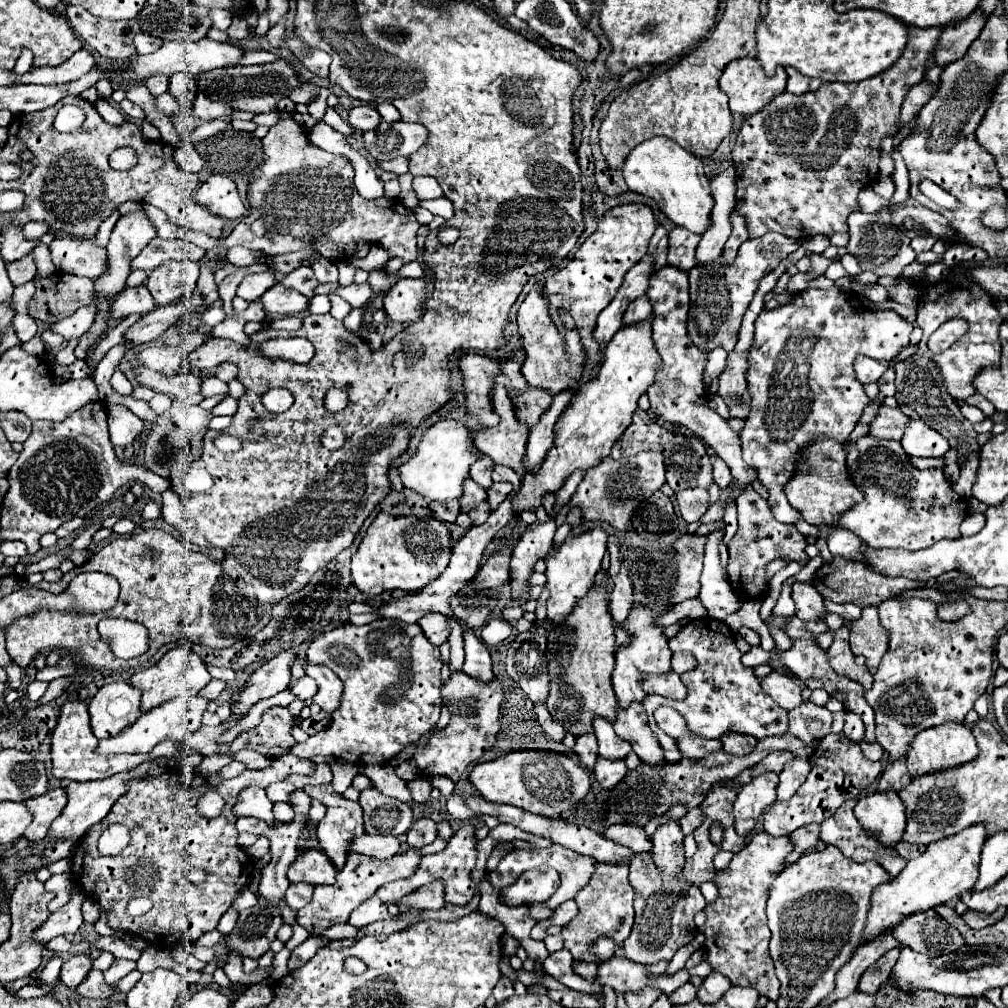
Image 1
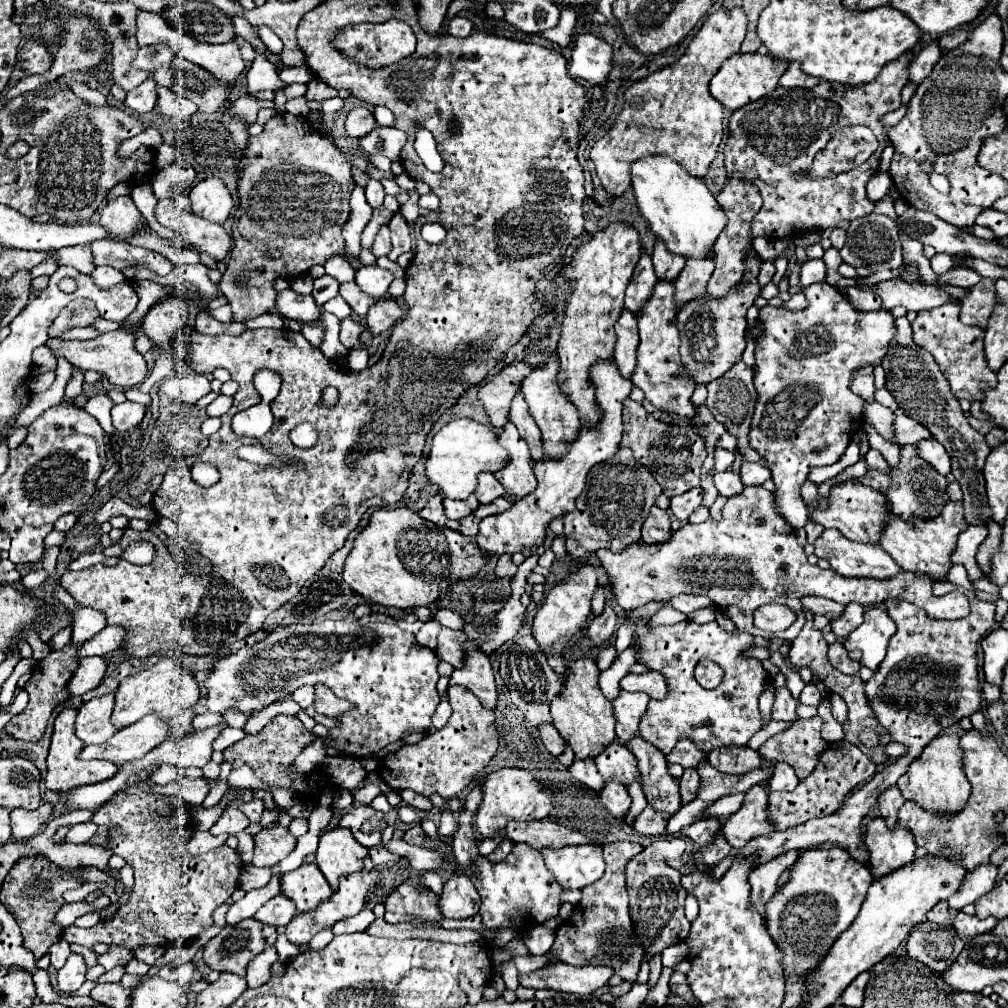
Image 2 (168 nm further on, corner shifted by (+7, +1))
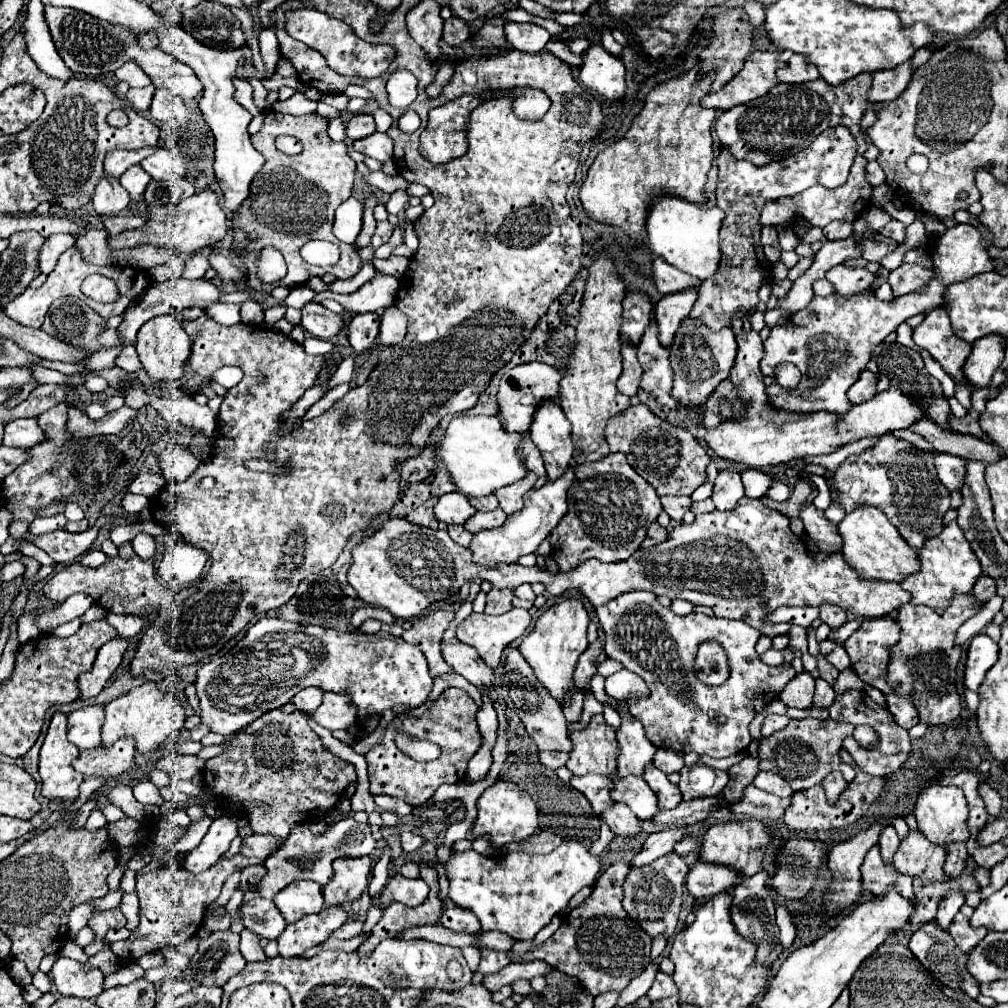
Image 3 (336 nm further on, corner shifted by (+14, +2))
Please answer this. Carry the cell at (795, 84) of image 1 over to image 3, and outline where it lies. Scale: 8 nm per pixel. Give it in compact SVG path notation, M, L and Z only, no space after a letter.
M791 55L787 67L777 71L779 83L805 83L813 81L819 77L819 71L813 63L809 63L807 57L803 55Z

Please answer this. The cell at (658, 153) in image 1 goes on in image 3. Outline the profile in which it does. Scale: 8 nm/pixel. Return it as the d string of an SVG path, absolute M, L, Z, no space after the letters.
M659 197L655 199L653 207L649 209L647 217L647 243L655 255L663 257L669 265L685 271L699 281L705 281L717 273L721 261L721 247L719 247L719 229L725 213L719 207L697 207L685 199L677 197Z

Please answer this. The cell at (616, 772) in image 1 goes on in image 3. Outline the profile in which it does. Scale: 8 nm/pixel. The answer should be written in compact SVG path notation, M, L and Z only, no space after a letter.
M615 803L615 807L611 811L605 811L605 815L601 815L601 819L619 837L633 839L633 837L637 837L641 833L641 821L623 803Z

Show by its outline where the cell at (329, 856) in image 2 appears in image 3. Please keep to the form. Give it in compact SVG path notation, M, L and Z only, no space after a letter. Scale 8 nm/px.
M337 859L333 861L333 871L335 877L323 887L327 907L351 903L363 895L369 883L367 877L371 873L371 859Z

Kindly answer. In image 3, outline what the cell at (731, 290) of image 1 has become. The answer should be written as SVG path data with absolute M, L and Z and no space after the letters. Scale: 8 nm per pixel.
M691 317L685 319L677 329L675 341L671 345L671 355L669 355L673 363L673 373L675 373L671 395L685 409L691 409L691 407L701 409L709 399L709 395L713 393L713 389L729 377L735 355L737 355L737 341L731 327L725 327L719 333L713 333L699 319L691 319Z

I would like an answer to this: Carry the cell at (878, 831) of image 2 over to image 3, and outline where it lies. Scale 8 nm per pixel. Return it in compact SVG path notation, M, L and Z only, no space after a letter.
M873 847L865 855L865 861L861 865L861 875L863 875L863 889L873 897L885 897L889 887L895 887L895 891L903 899L909 899L909 901L915 899L911 879L897 873L893 865L885 865L877 847Z

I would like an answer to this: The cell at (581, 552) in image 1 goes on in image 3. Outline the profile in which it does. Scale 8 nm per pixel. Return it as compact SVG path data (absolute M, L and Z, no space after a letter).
M565 599L557 603L555 607L547 609L535 623L529 635L523 637L523 643L519 645L521 655L531 665L535 677L539 683L549 691L553 699L557 699L561 705L569 701L573 691L573 671L577 665L579 655L585 651L587 643L587 625L589 617L581 601L577 599Z

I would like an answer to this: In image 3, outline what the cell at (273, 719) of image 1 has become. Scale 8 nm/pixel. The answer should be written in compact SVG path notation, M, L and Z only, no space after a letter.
M285 703L239 731L223 749L221 755L209 759L205 763L203 783L211 791L211 795L223 799L223 811L229 815L247 817L249 825L255 833L271 833L281 841L287 839L293 823L311 823L323 819L329 811L335 809L345 789L357 781L355 767L347 761L329 753L319 735L309 727L307 713L299 711L293 703Z

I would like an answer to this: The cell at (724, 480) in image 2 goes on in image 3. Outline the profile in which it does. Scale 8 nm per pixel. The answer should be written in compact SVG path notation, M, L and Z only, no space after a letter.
M721 471L713 485L713 503L719 511L731 511L743 497L741 475L735 471Z

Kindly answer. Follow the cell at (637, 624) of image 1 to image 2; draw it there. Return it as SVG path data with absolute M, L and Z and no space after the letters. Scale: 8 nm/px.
M620 690L618 698L612 700L618 742L626 744L632 736L638 734L640 716L646 712L648 700L650 696L644 692L624 692L624 690Z

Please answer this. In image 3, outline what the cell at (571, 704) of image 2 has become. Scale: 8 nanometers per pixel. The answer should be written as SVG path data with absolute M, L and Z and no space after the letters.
M595 715L587 729L571 735L571 741L573 751L567 761L567 769L573 775L601 773L609 777L617 771L619 745L615 731L605 723L603 715Z

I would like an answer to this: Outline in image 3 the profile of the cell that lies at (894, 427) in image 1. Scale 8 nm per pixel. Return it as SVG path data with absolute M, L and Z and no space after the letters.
M923 419L921 423L917 423L917 427L911 427L911 431L923 435L929 443L937 445L939 451L957 455L961 459L983 461L985 465L991 465L993 461L999 461L999 459L1005 457L995 445L991 445L987 441L981 441L973 435L947 431L941 425L937 427L937 423L933 423L931 419Z

